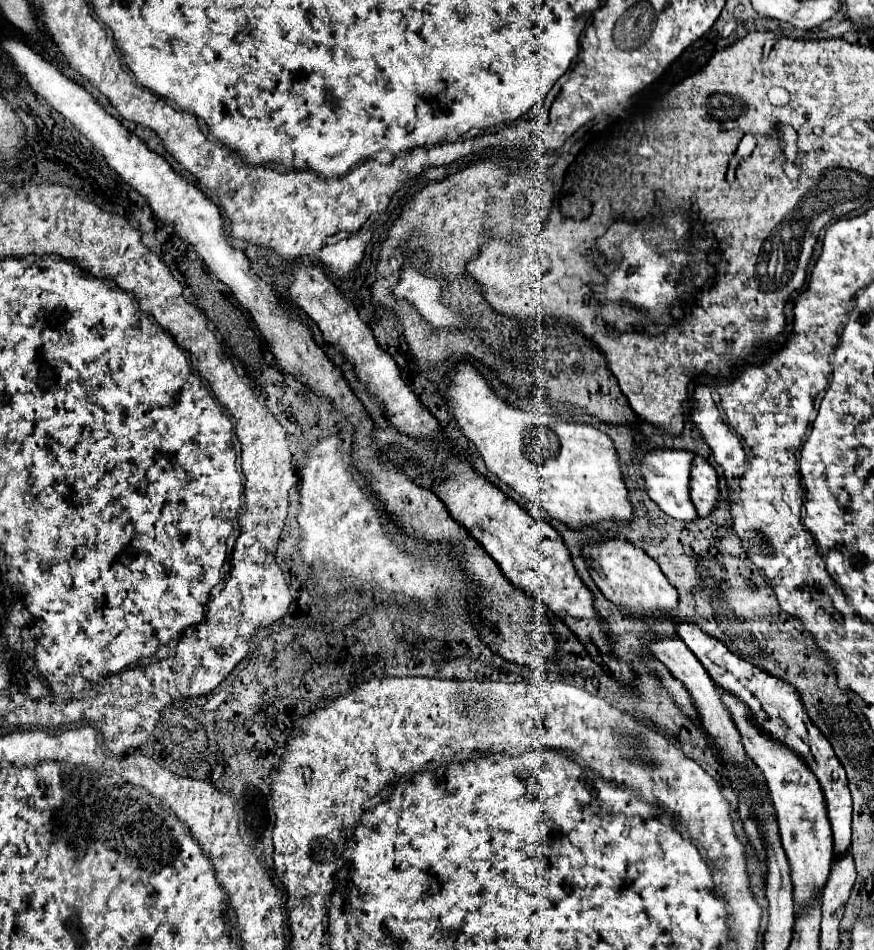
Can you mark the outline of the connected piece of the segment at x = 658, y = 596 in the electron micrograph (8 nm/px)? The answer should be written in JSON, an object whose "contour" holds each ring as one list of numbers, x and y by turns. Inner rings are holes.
{"contour":[[607,537,597,545,589,543,581,549,581,555,587,561,595,585,615,605,629,611,657,611,675,607,677,591,671,587,659,565,625,537]]}

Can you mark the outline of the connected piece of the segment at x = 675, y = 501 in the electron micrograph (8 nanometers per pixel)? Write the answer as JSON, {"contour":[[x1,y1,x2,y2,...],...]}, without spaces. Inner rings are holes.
{"contour":[[653,449,651,453,641,457,639,469,641,477,645,479,645,491,647,495,659,505,661,511,671,515,673,519,681,521,691,521,697,519,697,511,691,503,689,497,689,471,691,471,691,459,695,455,691,451,681,451,681,449]]}

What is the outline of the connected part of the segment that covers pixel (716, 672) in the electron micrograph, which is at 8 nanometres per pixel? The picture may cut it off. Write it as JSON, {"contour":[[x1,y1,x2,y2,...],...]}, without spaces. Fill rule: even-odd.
{"contour":[[677,623,675,631,677,631,679,639,683,639,685,645,703,663,703,667,707,669,707,673,711,675,711,679,715,679,715,683,719,687,723,685,733,695,739,695,739,699,743,699,751,707,751,711,755,711,755,719,759,719,759,723,763,723,763,727,767,727,767,731,771,731,771,735,775,735,775,739,783,739,783,743,787,743,795,753,799,753,805,759,805,763,809,763,809,767,815,771,815,775,821,783,821,789,823,789,823,795,827,801,827,811,829,811,833,839,835,839,835,847,833,847,835,855,843,855,845,851,849,851,849,845,851,845,851,795,849,795,849,787,847,787,845,769,839,763,839,759,835,757,831,743,811,723,795,687,769,675,767,671,755,667,753,663,737,657,719,639,701,631,693,623]]}

